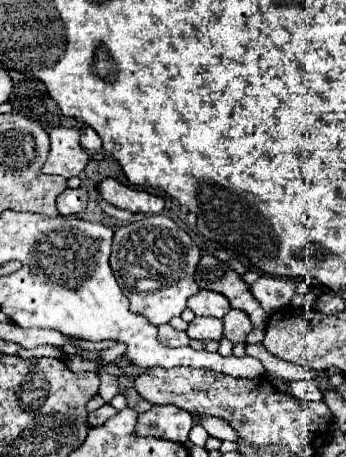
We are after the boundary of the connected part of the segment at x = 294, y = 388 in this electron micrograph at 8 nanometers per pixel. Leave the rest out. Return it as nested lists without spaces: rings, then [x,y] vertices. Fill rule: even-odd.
[[[301,380],[301,382],[289,382],[289,392],[301,400],[323,400],[321,390],[317,388],[317,384],[313,380]]]

